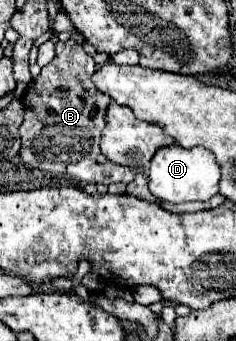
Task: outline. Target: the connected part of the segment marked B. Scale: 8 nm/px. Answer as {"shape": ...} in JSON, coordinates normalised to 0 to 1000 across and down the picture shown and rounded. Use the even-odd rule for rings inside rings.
{"shape":[[[309,114],[242,126],[233,173],[174,202],[165,226],[123,243],[106,279],[89,284],[106,343],[97,343],[97,361],[81,378],[81,396],[89,396],[81,466],[106,490],[174,496],[174,501],[199,501],[225,513],[301,513],[360,537],[428,531],[445,543],[470,543],[470,537],[504,537],[504,531],[521,531],[521,537],[564,531],[564,519],[572,519],[564,496],[470,478],[419,437],[428,384],[445,378],[445,320],[462,320],[470,296],[462,296],[462,284],[445,284],[436,273],[419,273],[394,255],[394,243],[386,243],[394,208],[403,208],[394,167],[369,161],[335,126],[318,126]]]}

